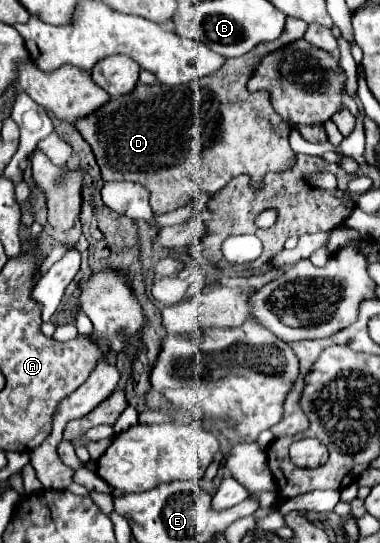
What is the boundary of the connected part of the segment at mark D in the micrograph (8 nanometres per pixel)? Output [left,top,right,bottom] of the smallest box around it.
[76,18,308,214]

